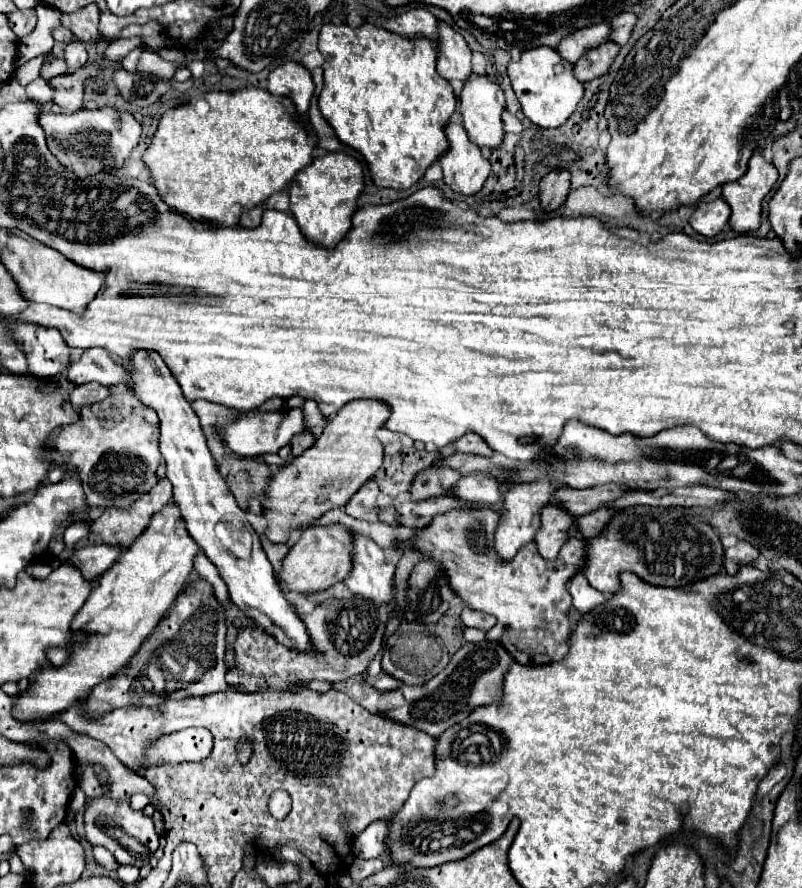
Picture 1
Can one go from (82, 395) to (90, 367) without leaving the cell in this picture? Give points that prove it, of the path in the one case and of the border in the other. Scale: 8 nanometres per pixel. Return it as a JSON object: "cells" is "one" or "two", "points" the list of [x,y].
{"cells":"two","points":[[75,385],[81,385],[95,381],[106,387]]}

